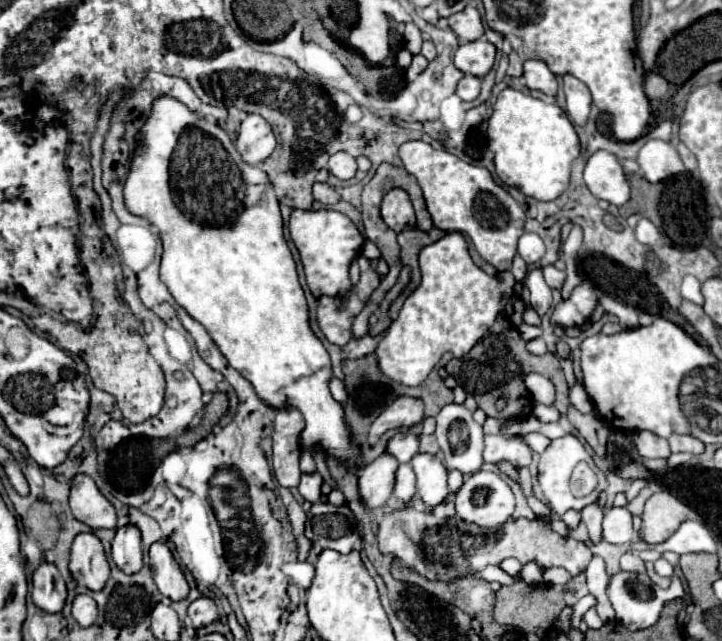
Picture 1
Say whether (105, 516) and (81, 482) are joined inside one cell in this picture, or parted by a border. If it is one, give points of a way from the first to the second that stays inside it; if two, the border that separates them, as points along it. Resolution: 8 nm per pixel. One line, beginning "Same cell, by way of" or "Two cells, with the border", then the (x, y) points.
Same cell, by way of (93, 501)

